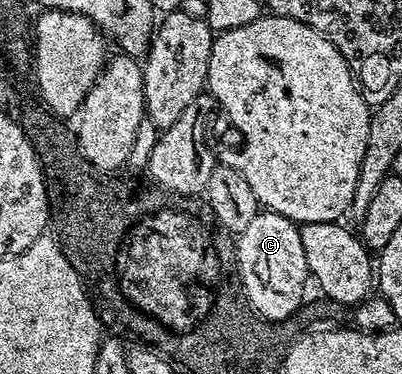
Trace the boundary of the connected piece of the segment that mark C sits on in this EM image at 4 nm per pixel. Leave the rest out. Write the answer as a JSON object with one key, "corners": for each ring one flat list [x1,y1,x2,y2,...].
{"corners":[[260,211,252,223,237,234,236,241,238,276,251,309,261,314,270,314,273,321,289,322,295,316,293,313,302,305,309,274,299,226,279,213]]}

